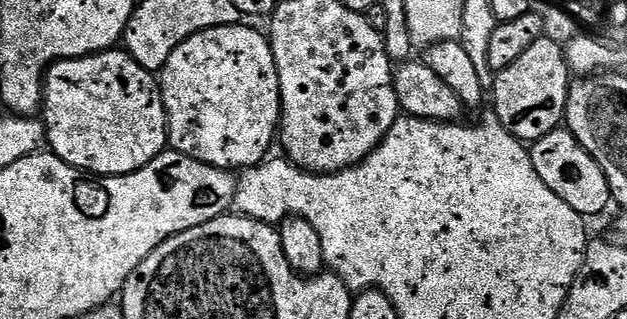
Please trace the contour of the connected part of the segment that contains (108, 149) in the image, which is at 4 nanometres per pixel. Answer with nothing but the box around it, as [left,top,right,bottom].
[42,50,168,176]

